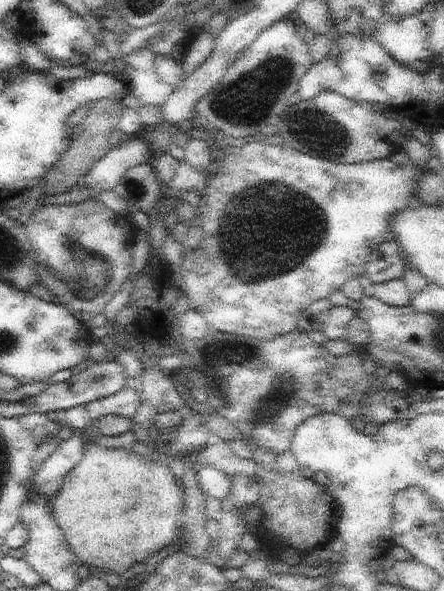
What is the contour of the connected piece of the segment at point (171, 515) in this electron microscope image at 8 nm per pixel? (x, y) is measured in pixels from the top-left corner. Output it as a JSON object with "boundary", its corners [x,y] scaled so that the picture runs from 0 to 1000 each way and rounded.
{"boundary":[[[198,750],[178,785],[151,802],[135,831],[115,846],[115,863],[151,920],[178,944],[218,970],[261,968],[288,973],[309,951],[327,951],[354,931],[378,926],[396,912],[414,883],[419,832],[410,812],[401,812],[367,782],[333,782],[295,760],[239,758]]]}

